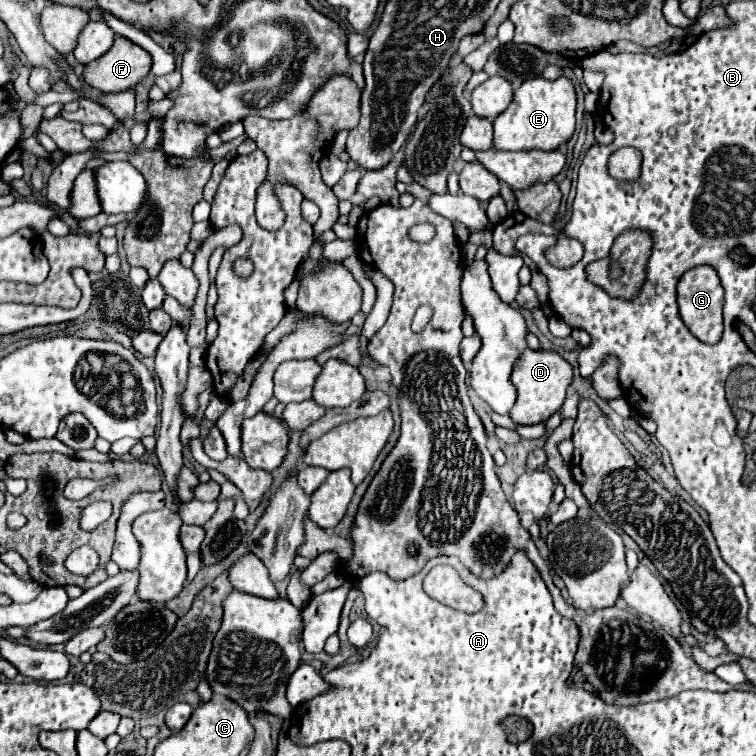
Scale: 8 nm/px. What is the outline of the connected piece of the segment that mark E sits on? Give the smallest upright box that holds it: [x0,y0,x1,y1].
[493,76,575,150]

